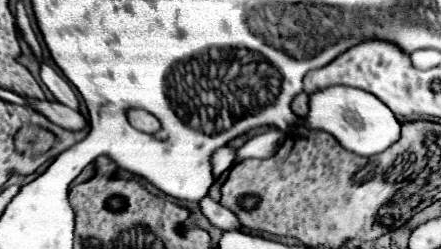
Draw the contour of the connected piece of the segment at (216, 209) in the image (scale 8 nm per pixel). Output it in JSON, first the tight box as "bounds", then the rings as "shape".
{"bounds":[201,196,241,231],"shape":[[[205,196],[201,202],[201,212],[209,218],[211,224],[215,224],[217,228],[221,228],[223,231],[239,230],[241,228],[241,222],[239,218],[225,206],[221,206],[219,202],[211,200],[209,196]]]}

